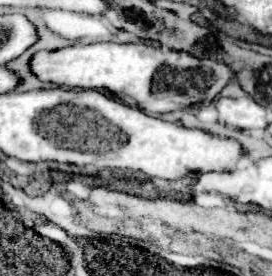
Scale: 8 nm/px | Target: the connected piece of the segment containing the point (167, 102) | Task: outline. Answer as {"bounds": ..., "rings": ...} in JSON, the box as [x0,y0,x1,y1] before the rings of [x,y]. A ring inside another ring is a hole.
{"bounds":[30,43,232,113],"rings":[[[90,43],[52,51],[38,51],[30,59],[30,71],[46,83],[70,89],[106,89],[122,103],[146,113],[166,113],[186,107],[204,107],[230,83],[232,71],[210,59],[192,59],[176,51],[160,51],[152,45]]]}

